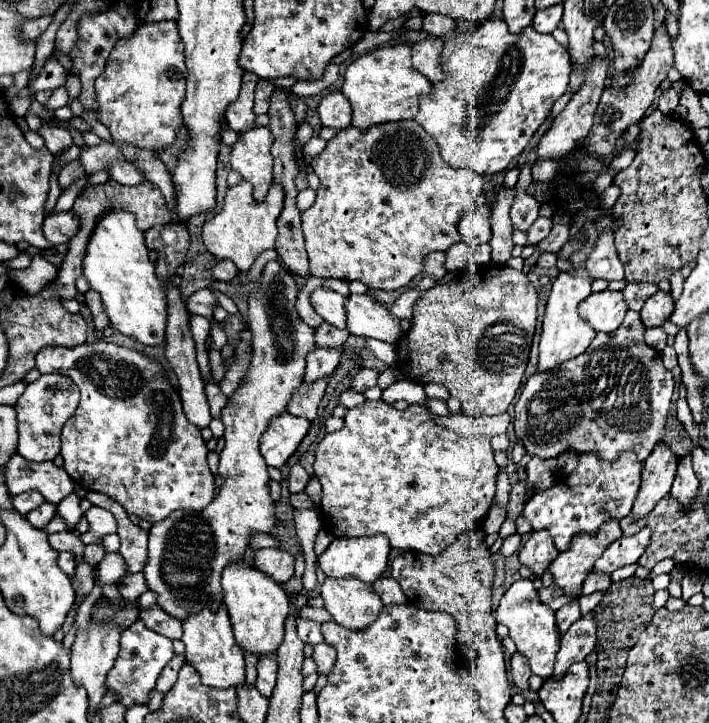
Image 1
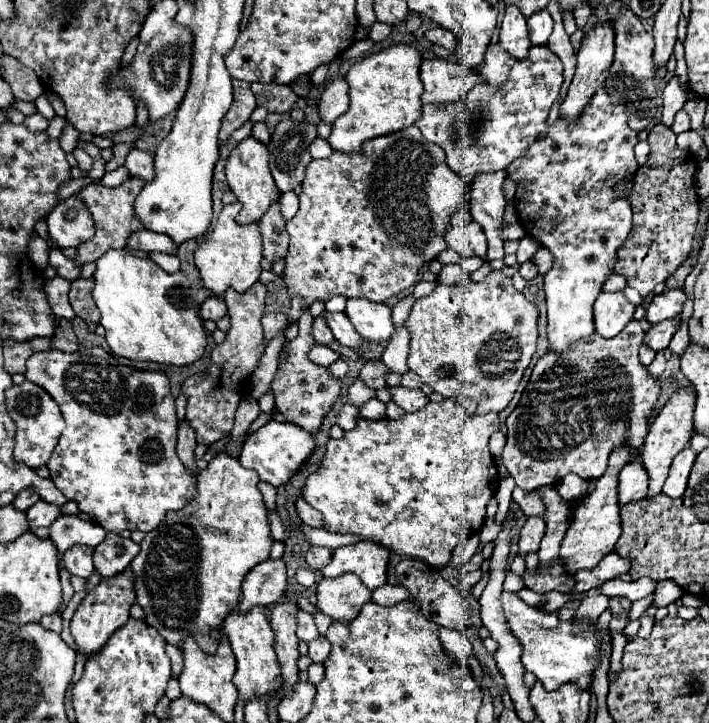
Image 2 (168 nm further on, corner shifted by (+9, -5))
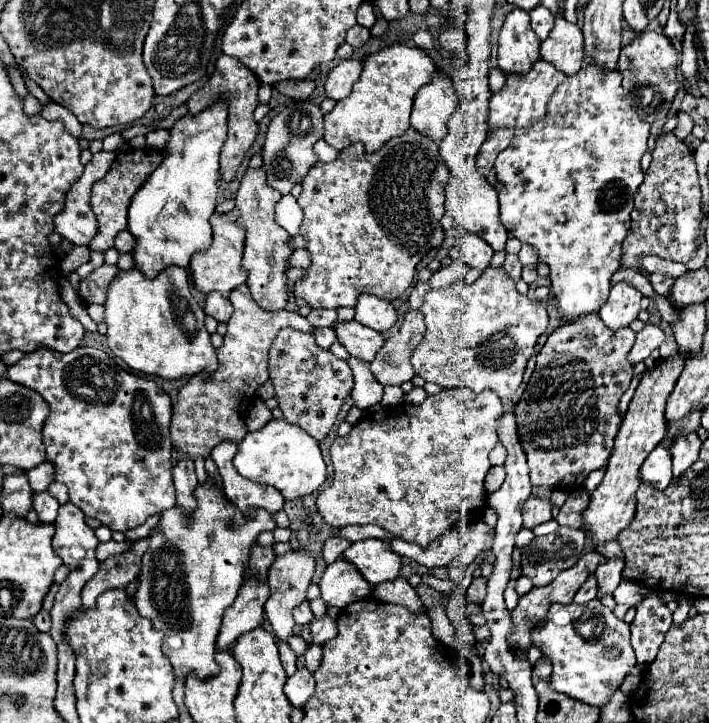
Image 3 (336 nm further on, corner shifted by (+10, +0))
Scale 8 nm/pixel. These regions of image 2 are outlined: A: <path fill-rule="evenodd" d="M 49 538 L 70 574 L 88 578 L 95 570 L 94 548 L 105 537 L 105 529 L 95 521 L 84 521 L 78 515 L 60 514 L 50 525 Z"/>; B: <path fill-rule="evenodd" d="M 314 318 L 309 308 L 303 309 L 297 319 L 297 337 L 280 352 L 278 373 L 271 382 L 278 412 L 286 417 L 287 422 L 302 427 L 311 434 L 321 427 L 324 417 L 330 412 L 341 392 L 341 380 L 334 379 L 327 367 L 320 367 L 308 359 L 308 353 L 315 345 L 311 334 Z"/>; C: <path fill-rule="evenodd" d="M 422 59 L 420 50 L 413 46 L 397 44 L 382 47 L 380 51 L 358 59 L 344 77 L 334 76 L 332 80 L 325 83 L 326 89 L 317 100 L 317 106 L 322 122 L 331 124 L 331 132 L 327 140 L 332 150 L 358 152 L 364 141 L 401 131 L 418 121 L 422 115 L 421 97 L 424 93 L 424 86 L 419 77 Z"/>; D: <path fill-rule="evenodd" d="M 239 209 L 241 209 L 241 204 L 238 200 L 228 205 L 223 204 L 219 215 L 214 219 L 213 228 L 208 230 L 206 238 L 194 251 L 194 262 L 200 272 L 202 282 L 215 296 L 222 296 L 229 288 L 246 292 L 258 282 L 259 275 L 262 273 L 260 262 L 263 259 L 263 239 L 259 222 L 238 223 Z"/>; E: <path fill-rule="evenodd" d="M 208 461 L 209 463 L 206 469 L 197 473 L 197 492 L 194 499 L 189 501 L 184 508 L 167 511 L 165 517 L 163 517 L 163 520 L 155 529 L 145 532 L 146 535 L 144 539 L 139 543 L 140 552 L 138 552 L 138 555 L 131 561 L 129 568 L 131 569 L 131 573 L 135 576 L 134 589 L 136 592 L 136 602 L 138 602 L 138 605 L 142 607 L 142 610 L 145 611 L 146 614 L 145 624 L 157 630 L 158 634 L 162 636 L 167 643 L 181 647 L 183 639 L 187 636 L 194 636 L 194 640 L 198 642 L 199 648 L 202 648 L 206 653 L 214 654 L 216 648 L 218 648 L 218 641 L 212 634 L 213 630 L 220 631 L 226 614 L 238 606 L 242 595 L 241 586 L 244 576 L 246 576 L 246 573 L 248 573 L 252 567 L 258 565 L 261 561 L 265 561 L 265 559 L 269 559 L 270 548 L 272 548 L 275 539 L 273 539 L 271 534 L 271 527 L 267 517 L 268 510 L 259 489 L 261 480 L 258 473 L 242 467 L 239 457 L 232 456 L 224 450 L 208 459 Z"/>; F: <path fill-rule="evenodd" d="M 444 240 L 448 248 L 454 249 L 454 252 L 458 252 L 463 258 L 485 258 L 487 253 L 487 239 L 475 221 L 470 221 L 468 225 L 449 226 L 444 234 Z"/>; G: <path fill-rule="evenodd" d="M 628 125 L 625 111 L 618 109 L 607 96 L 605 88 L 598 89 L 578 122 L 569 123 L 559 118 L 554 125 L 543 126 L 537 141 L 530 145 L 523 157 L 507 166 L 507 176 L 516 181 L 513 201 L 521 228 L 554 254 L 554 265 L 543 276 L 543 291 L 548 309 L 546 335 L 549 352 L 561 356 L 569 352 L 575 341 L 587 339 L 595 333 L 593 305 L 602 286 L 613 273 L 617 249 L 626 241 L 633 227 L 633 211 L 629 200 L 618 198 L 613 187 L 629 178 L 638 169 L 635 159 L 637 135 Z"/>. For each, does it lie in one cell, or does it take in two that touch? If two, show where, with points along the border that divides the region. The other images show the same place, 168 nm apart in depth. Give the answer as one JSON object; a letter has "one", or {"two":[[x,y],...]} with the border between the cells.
{"A":{"two":[[93,548],[86,544],[74,544],[61,558]]},"B":"one","C":{"two":[[343,77],[347,88],[347,109],[331,124]]},"D":"one","E":"one","F":"one","G":"one"}

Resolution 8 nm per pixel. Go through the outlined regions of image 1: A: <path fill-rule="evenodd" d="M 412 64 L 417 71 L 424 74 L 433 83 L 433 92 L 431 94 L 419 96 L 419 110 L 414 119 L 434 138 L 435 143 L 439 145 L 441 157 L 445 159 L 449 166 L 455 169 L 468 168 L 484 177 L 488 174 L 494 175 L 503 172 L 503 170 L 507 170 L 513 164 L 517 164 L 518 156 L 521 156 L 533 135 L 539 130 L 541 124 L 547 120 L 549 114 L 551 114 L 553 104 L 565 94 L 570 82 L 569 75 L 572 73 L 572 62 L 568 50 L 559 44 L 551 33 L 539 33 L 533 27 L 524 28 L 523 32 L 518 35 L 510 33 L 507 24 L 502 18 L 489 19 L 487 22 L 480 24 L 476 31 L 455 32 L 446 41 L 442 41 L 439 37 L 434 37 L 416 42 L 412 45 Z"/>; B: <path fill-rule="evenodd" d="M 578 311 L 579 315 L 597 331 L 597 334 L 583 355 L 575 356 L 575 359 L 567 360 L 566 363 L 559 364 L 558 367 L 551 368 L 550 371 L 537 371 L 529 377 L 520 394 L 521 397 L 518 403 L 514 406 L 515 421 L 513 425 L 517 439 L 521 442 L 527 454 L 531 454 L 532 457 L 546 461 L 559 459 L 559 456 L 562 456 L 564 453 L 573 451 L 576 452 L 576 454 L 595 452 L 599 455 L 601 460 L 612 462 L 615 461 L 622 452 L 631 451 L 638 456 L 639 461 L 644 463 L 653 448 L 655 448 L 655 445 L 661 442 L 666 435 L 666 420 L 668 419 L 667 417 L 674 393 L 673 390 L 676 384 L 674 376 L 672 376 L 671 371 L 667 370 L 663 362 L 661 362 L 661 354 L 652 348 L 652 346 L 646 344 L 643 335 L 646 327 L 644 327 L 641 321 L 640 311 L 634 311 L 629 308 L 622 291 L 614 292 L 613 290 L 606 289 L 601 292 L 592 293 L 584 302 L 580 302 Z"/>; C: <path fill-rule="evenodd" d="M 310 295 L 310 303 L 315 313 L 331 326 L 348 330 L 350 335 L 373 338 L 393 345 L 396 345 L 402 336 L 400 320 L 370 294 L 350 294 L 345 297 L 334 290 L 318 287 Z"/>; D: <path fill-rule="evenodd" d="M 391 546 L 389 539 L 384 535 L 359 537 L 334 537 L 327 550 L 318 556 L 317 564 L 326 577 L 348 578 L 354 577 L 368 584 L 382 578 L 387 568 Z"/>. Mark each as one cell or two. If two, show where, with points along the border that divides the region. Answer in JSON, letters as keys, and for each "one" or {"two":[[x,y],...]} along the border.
{"A":{"two":[[444,41],[441,53],[441,66],[445,76],[440,81],[433,83]]},"B":{"two":[[629,308],[616,329],[609,333],[605,331],[597,332]]},"C":{"two":[[347,297],[345,302],[346,328]]},"D":"one"}

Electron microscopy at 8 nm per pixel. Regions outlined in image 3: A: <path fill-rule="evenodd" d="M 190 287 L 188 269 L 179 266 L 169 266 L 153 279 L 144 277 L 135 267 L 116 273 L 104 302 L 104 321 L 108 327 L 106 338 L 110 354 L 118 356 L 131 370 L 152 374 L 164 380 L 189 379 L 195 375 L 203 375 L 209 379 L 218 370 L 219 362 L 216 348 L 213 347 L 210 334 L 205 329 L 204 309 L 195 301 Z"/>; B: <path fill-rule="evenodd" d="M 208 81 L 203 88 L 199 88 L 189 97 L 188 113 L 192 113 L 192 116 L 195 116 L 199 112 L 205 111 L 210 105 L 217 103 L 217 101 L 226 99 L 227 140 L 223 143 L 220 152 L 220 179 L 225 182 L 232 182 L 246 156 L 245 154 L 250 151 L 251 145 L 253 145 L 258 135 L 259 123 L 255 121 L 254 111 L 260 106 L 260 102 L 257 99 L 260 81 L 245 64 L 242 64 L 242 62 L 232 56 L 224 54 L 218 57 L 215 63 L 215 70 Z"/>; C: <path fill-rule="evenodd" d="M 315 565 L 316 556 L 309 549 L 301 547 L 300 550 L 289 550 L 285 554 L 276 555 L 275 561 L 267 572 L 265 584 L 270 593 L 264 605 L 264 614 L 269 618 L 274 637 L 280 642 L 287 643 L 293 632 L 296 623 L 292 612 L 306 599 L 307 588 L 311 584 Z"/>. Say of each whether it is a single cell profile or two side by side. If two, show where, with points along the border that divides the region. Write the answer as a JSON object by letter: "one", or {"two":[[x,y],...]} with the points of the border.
{"A":"one","B":"one","C":"one"}

